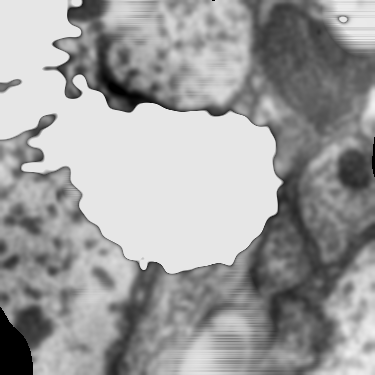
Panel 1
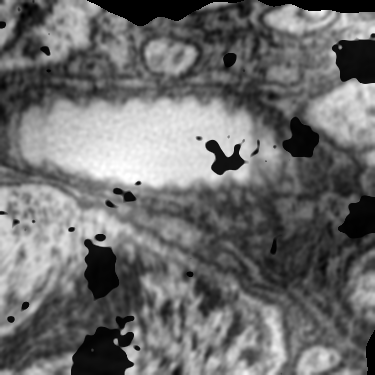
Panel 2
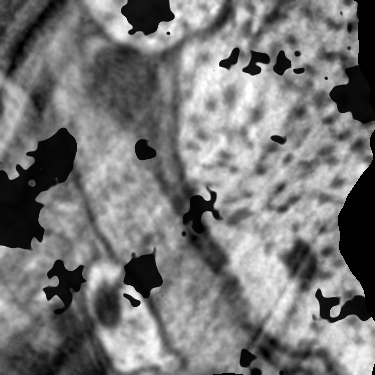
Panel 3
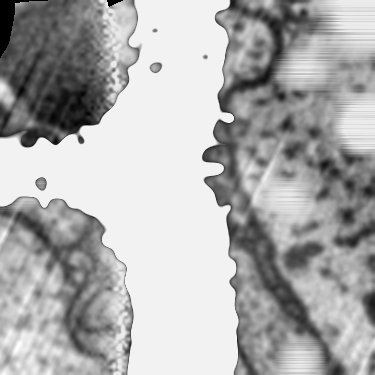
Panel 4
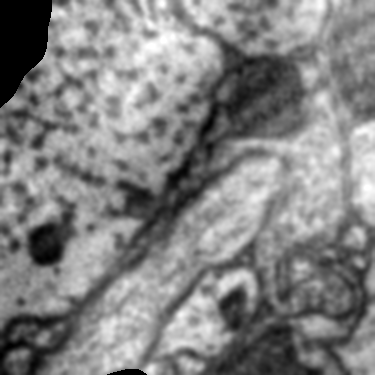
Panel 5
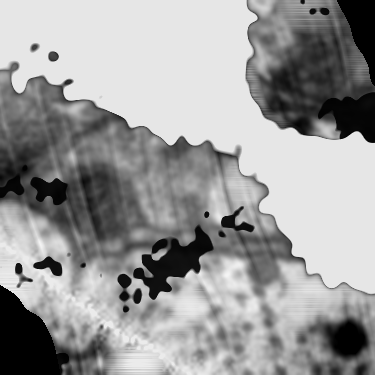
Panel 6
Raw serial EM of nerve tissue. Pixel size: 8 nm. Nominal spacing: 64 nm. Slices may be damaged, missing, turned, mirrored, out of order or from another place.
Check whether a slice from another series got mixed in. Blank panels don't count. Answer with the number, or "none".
2

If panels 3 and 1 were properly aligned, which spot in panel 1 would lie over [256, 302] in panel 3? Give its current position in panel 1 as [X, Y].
[85, 374]

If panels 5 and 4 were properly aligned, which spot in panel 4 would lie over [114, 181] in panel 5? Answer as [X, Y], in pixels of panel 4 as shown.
[323, 242]

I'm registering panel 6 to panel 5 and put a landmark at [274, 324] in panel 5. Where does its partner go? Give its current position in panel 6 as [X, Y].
[280, 90]

